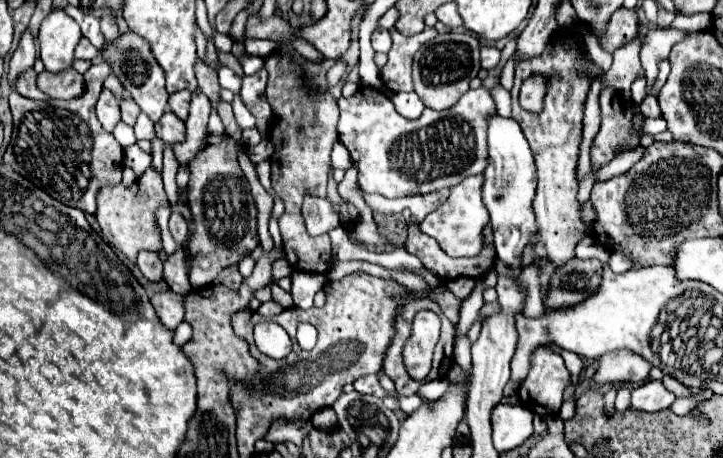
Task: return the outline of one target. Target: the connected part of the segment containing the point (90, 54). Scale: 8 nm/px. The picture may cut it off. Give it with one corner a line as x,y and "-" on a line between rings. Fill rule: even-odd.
83,36
81,42
75,48
75,58
79,58
79,60
95,60
97,56
99,56
99,50

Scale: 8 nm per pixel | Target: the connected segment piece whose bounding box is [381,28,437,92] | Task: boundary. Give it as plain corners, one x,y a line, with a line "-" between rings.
391,28
389,32
393,38
393,46
389,50
389,60
381,70
381,78
383,78
385,86
393,92
411,92
413,90
413,84
411,84
413,56
423,42
437,36
437,30
425,28
423,32
419,32
415,36
403,36
395,28

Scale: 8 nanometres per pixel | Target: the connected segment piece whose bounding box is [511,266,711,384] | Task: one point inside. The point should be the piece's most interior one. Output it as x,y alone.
621,315

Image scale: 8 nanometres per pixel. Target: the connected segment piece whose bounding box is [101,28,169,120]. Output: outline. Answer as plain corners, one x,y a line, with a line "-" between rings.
131,28
121,34
113,44
105,42
105,48
101,50
101,58
103,62
107,62
111,66
111,70
115,72
115,76
121,80
123,88
133,96
133,100
139,104
139,108
151,118
151,120
159,120
167,108
167,90
165,90
165,72
163,68
157,64
157,60
153,58
151,46
145,38
137,36

